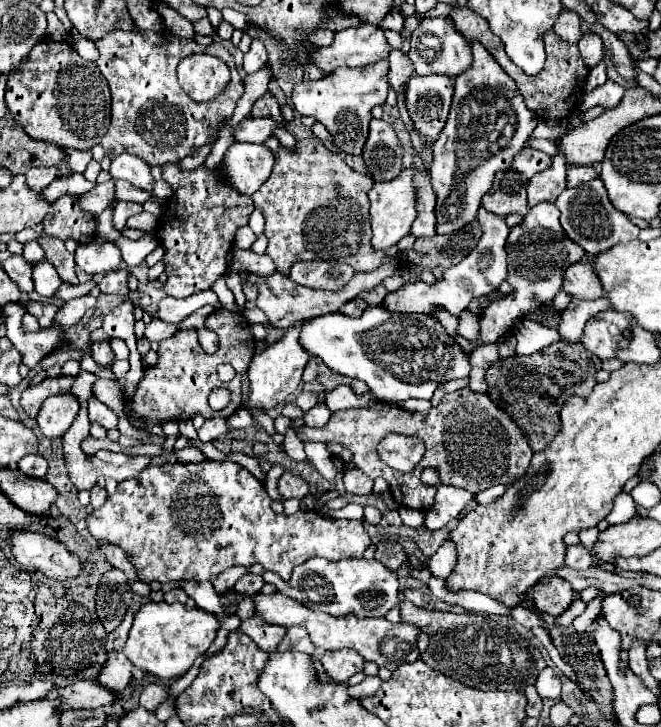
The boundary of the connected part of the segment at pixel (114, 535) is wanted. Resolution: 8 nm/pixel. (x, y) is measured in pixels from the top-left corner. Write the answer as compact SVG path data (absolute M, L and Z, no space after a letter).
M206 460L202 464L162 464L148 466L138 476L122 480L106 504L94 510L88 520L88 530L96 540L110 542L132 554L132 564L138 570L142 582L206 582L214 580L230 566L262 564L264 570L290 578L292 570L306 562L306 558L322 556L338 562L342 558L362 558L370 536L366 534L362 520L334 520L316 510L298 510L292 516L276 514L270 508L270 498L258 478L254 478L244 466L232 460Z

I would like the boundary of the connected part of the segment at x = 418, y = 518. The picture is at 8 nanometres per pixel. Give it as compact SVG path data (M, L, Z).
M400 506L398 512L400 512L400 518L406 526L410 526L410 528L422 528L424 526L424 512L422 510L410 510L406 506Z

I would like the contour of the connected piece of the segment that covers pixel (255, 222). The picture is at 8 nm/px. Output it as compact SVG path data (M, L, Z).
M255 207L252 214L250 215L248 225L250 226L252 231L257 236L259 236L260 234L263 233L264 223L265 223L265 220L264 220L264 217L263 217L261 211Z

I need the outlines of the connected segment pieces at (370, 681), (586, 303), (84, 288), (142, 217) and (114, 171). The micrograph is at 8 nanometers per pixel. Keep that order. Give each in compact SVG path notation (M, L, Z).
M367 676L360 684L349 686L348 694L352 698L374 695L383 681L378 676Z
M598 298L598 300L572 300L568 304L568 308L562 312L560 316L560 324L558 324L558 334L562 336L562 340L566 342L576 342L582 336L584 324L598 312L610 308L610 302L606 298Z
M88 281L79 285L69 285L68 283L63 283L62 286L60 286L60 288L55 292L54 296L67 302L70 299L87 295L93 286L95 286L93 281Z
M140 212L140 214L132 216L132 218L128 218L126 226L128 228L138 228L138 230L144 230L144 232L152 232L156 228L156 218L152 214L148 214L148 212Z
M124 152L124 154L120 154L118 158L112 160L110 174L112 174L112 178L126 180L126 182L134 184L136 188L146 190L150 194L150 198L154 198L154 190L152 190L154 178L150 174L150 166L142 158Z

